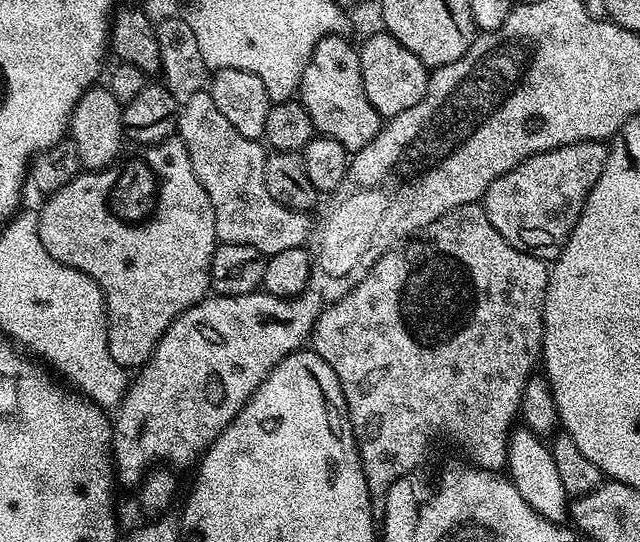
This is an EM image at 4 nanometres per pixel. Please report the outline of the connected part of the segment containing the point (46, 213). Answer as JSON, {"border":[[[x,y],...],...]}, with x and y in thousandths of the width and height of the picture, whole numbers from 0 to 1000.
{"border":[[[270,251],[256,262],[244,262],[238,269],[227,269],[217,280],[220,284],[213,284],[208,292],[200,293],[195,290],[186,303],[177,303],[167,314],[141,314],[120,321],[114,336],[103,339],[103,347],[73,360],[70,373],[75,375],[66,384],[61,382],[59,387],[63,399],[59,406],[59,435],[66,435],[66,452],[72,456],[72,465],[78,465],[78,472],[84,472],[84,480],[91,480],[109,494],[122,494],[134,509],[145,513],[153,524],[153,531],[161,539],[163,566],[169,570],[172,657],[178,657],[178,664],[184,664],[184,672],[195,679],[223,675],[241,649],[247,627],[253,627],[259,605],[266,605],[266,598],[278,583],[284,583],[284,576],[291,576],[303,561],[309,561],[319,550],[327,548],[331,524],[328,517],[328,487],[341,452],[334,384],[328,376],[328,362],[322,362],[309,325],[303,325],[297,288],[280,253]]]}

